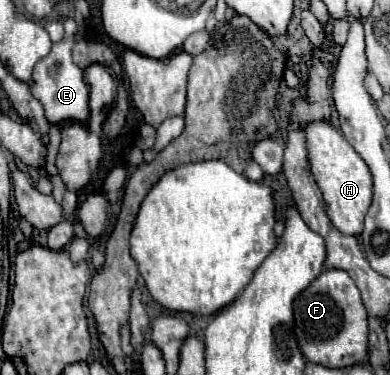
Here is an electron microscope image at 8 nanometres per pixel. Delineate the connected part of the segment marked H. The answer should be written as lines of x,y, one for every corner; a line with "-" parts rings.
313,122
307,126
307,150
313,178
323,192
325,212
331,224
349,236
359,236
363,232
363,220
373,198
373,178
369,166
355,152
355,148
335,130
329,122

